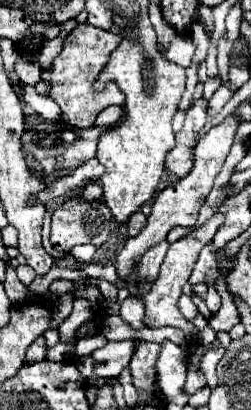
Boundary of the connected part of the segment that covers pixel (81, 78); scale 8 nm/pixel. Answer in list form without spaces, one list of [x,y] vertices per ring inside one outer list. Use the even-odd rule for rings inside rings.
[[[79,24],[63,40],[63,48],[53,58],[51,68],[41,70],[43,82],[49,84],[47,96],[51,100],[55,100],[61,108],[61,124],[75,126],[75,128],[91,128],[97,114],[103,108],[107,108],[111,104],[117,104],[117,106],[123,104],[123,94],[115,84],[109,84],[103,92],[91,90],[91,84],[95,82],[97,74],[107,64],[111,50],[115,50],[119,42],[121,42],[121,38],[117,34],[111,34],[109,30],[99,30],[89,24]]]

